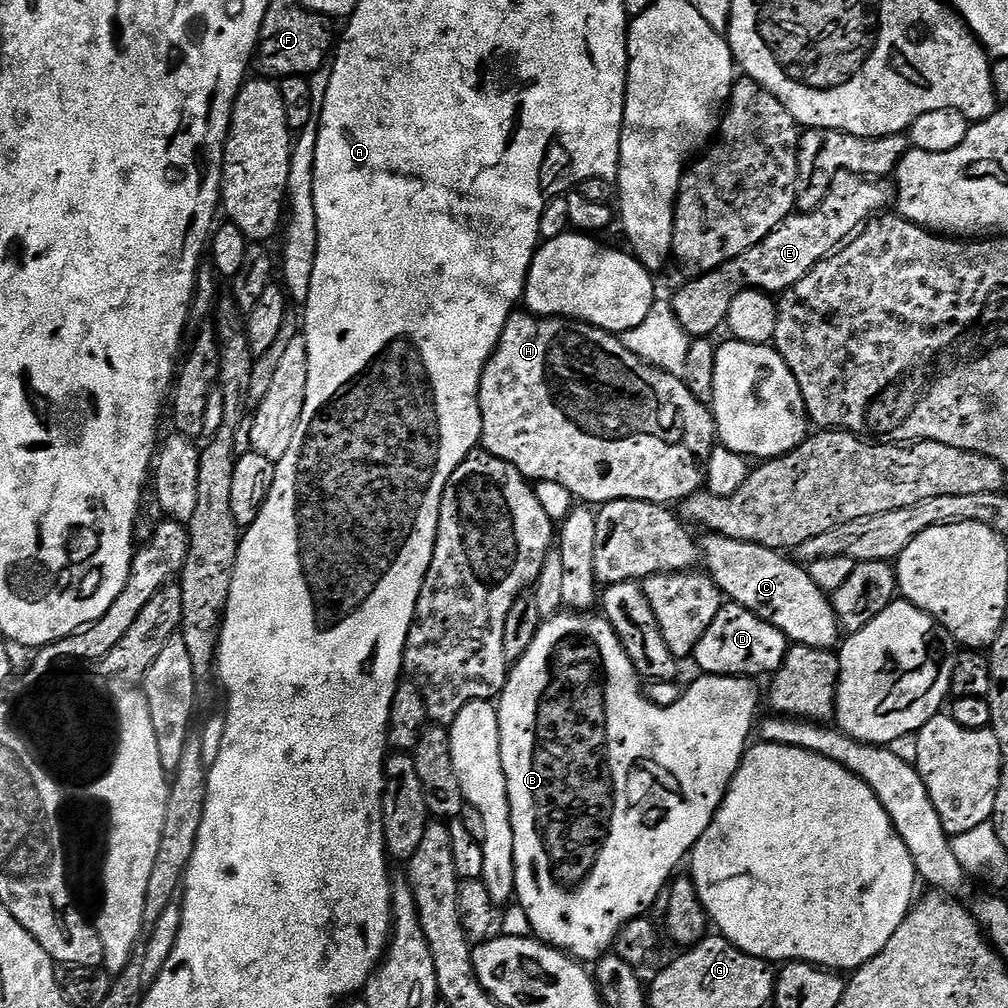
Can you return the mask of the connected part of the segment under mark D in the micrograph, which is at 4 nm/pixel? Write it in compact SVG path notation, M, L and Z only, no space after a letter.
M728 602L718 610L718 618L710 622L710 630L702 634L694 653L694 661L701 668L701 673L710 676L761 678L780 669L789 647L790 641L782 630L758 618L758 614L746 610L742 605Z

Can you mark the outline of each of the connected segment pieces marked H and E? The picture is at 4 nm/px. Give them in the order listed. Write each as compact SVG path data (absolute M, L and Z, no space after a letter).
M527 310L512 313L502 330L498 346L486 362L480 379L480 413L482 414L480 439L483 451L505 460L529 481L545 480L558 482L558 486L566 486L566 490L570 490L577 501L588 506L603 506L611 500L645 500L651 504L675 505L705 487L708 459L712 449L718 444L716 421L709 405L700 404L698 398L690 394L681 377L664 372L661 368L653 368L642 358L630 354L630 350L626 350L624 341L619 335L602 330L593 324L585 324L582 320L570 320L562 316L534 316Z
M839 172L832 180L826 198L814 211L797 211L786 217L766 239L758 242L758 246L746 250L746 254L738 254L738 258L718 266L713 272L688 278L692 280L686 281L670 296L674 317L690 338L715 337L715 332L725 327L730 302L734 302L738 294L753 290L782 294L806 278L818 262L851 240L869 220L891 209L895 199L896 189L887 179L868 179L852 172Z

